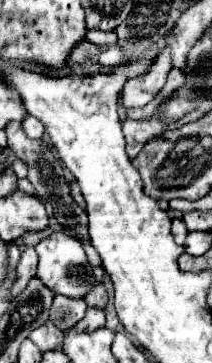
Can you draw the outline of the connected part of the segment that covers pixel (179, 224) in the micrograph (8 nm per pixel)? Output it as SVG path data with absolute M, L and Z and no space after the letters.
M173 219L173 227L171 227L171 233L173 233L173 237L175 237L175 241L179 243L179 245L183 245L185 243L185 237L187 237L187 227L185 227L185 223L181 221L181 219Z

